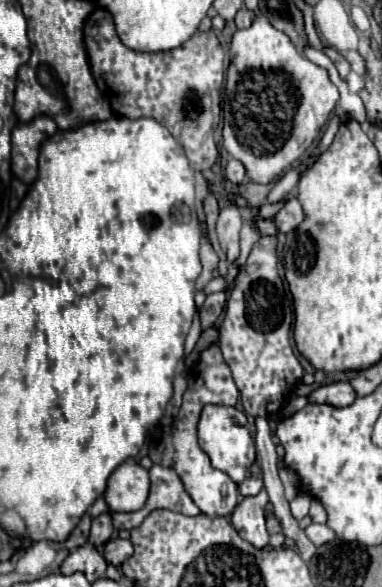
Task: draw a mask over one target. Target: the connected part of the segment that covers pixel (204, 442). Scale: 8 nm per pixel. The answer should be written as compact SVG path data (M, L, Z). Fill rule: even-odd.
M214 404L204 406L198 422L198 442L200 442L200 448L210 456L212 466L226 472L238 484L246 478L248 468L256 458L248 418L242 410L232 406L214 406Z

